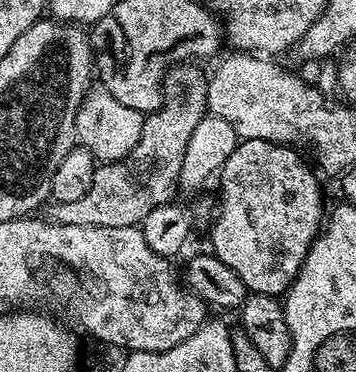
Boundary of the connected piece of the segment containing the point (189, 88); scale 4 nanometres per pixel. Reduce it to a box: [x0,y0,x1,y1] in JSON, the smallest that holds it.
[50,64,209,228]

